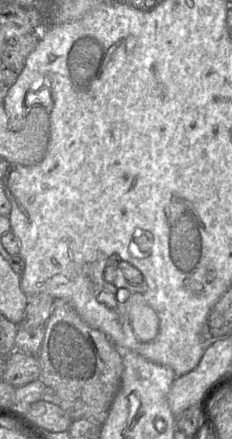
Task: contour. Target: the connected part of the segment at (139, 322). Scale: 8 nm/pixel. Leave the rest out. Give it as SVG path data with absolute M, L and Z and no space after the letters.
M132 293L126 300L126 309L135 336L142 342L153 340L159 331L159 318L143 294Z

